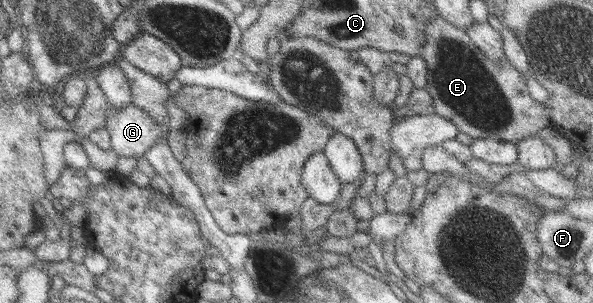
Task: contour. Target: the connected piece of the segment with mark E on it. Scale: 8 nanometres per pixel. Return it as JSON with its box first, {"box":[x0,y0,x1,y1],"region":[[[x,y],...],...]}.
{"box":[418,17,552,144],"region":[[[439,17],[426,21],[424,34],[426,40],[418,56],[425,60],[428,67],[425,88],[433,98],[436,114],[449,118],[461,133],[466,133],[473,139],[490,137],[516,144],[524,137],[535,136],[541,129],[552,126],[544,104],[536,102],[529,95],[527,78],[505,57],[498,63],[493,63],[475,47],[466,31],[457,29],[455,25]]]}

